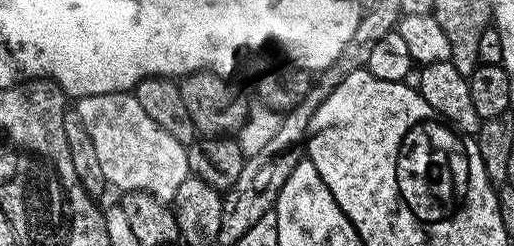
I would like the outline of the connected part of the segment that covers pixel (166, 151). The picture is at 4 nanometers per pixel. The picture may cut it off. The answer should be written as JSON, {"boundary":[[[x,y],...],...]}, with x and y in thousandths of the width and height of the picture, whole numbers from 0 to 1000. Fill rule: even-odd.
{"boundary":[[[261,378],[165,390],[144,419],[142,443],[181,569],[210,760],[226,756],[232,780],[290,780],[323,825],[339,813],[344,764],[368,720],[364,598],[337,569],[282,459]]]}

